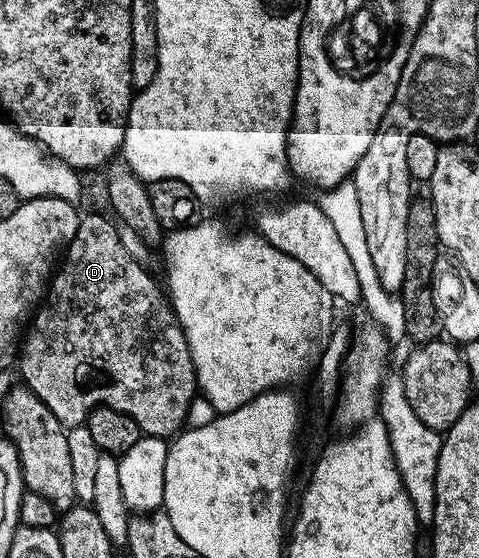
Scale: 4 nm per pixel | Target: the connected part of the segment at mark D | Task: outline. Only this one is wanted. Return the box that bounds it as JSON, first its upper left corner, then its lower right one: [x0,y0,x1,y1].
[17,213,197,440]

